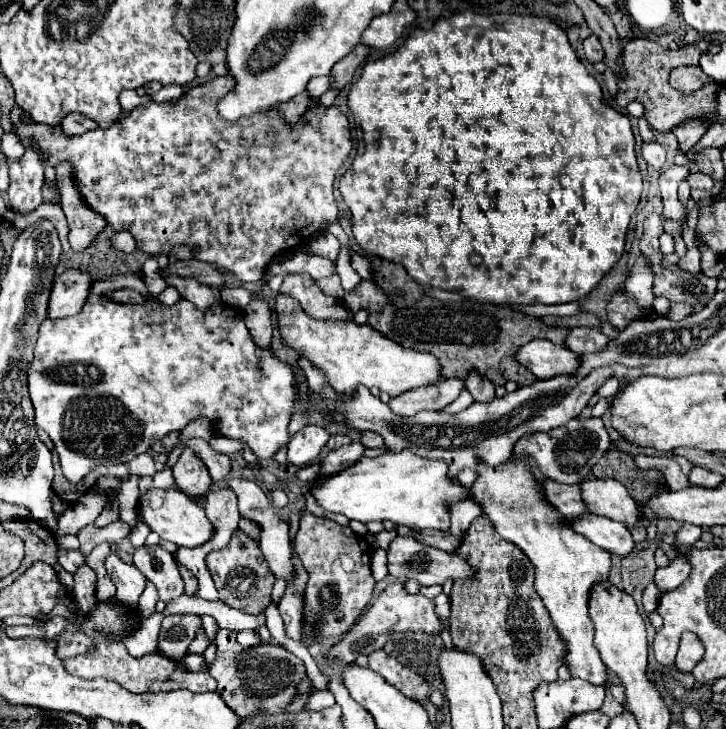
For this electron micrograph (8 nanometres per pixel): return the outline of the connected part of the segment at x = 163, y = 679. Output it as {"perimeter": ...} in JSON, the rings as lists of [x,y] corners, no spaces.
{"perimeter":[[[100,601],[92,613],[84,619],[84,621],[68,621],[64,617],[52,617],[50,621],[46,621],[46,625],[38,626],[7,626],[6,634],[12,638],[20,638],[26,634],[32,634],[35,637],[56,637],[62,631],[80,631],[84,635],[90,635],[94,641],[94,651],[84,653],[84,655],[76,655],[70,657],[66,661],[66,669],[70,675],[82,677],[82,679],[108,679],[108,681],[116,681],[122,687],[126,687],[132,693],[158,693],[158,691],[176,691],[176,689],[188,689],[188,691],[216,691],[216,679],[210,677],[206,671],[190,671],[186,667],[182,667],[180,661],[166,657],[164,653],[148,653],[140,659],[132,657],[124,645],[124,637],[132,635],[138,629],[140,623],[140,615],[130,609],[128,605],[120,603],[120,601]]]}

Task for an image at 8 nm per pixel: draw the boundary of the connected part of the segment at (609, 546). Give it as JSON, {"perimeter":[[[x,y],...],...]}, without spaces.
{"perimeter":[[[582,515],[582,519],[568,519],[574,527],[574,531],[578,531],[580,535],[588,537],[594,545],[626,557],[632,553],[634,549],[634,541],[632,541],[632,533],[628,531],[628,527],[624,527],[622,523],[610,521],[606,517],[598,517],[598,515]]]}

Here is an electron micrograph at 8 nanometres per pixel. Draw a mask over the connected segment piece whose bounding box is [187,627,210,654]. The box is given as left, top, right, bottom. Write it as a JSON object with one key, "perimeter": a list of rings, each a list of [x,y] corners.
{"perimeter":[[[204,629],[198,630],[198,633],[196,635],[196,639],[192,641],[190,644],[190,647],[188,647],[188,653],[196,653],[196,654],[202,654],[206,647],[210,644],[210,641],[208,640],[206,634],[204,633]]]}

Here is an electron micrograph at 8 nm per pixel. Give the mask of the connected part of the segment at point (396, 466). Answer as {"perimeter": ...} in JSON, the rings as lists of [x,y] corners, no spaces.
{"perimeter":[[[412,451],[392,453],[380,457],[362,457],[358,463],[332,475],[330,479],[312,485],[312,495],[318,505],[332,513],[342,513],[356,521],[392,521],[410,529],[450,529],[450,505],[468,497],[468,491],[450,479],[448,465],[442,459],[424,459]]]}

